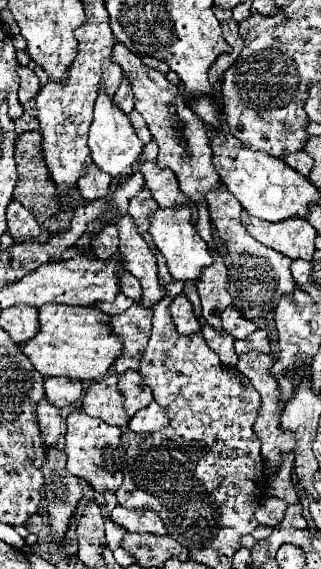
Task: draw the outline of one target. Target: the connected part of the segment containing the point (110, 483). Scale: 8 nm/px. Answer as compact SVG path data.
M75 409L69 417L67 417L67 433L65 433L65 455L67 455L67 471L73 473L75 477L83 477L91 483L91 487L99 493L107 491L107 489L117 489L121 485L119 477L115 477L115 473L119 473L119 461L121 455L117 453L117 449L121 449L121 429L115 425L105 425L105 421L101 419L93 419L89 415L85 415L85 411Z

